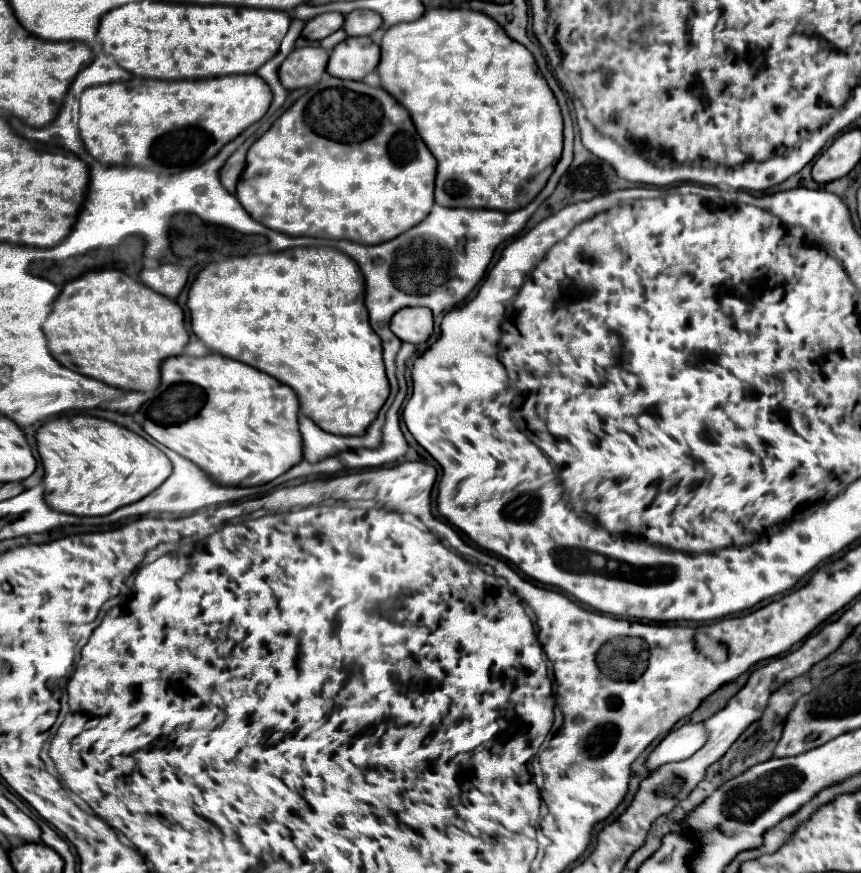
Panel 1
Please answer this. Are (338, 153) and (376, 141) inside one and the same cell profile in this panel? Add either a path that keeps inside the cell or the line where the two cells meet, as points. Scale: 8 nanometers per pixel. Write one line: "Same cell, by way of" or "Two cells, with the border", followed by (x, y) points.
Same cell, by way of (357, 147)

